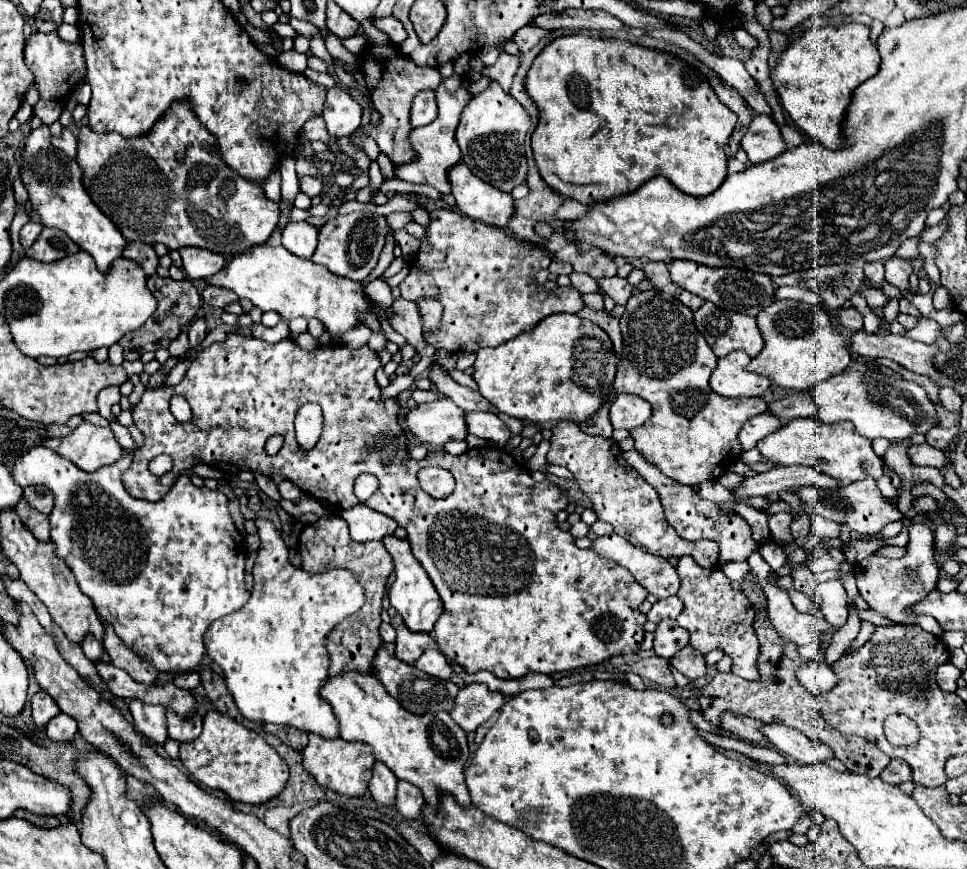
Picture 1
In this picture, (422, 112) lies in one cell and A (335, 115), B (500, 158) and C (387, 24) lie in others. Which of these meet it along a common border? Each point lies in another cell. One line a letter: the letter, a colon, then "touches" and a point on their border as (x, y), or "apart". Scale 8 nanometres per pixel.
A: apart
B: apart
C: apart

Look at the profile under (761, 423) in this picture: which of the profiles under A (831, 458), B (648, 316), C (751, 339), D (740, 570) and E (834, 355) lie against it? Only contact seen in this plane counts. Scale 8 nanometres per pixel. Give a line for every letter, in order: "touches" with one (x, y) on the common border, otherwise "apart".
A: touches (768, 434)
B: touches (742, 427)
C: apart
D: apart
E: apart

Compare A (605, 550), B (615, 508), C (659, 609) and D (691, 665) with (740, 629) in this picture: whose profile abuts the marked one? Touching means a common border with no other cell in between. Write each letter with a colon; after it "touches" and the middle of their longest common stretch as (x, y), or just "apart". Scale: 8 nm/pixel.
A: touches (679, 580)
B: touches (697, 562)
C: touches (682, 604)
D: touches (696, 649)

